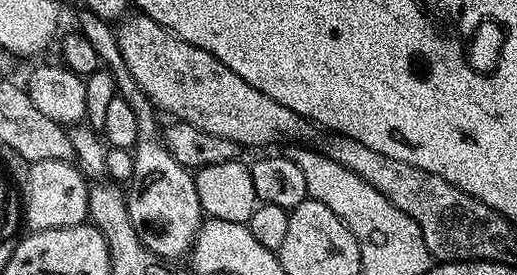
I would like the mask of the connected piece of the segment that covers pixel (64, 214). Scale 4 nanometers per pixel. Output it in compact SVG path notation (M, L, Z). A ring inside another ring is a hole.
M40 160L29 163L26 174L26 191L22 194L22 206L26 209L26 222L31 231L55 230L69 226L81 226L87 221L90 209L88 179L74 162Z

